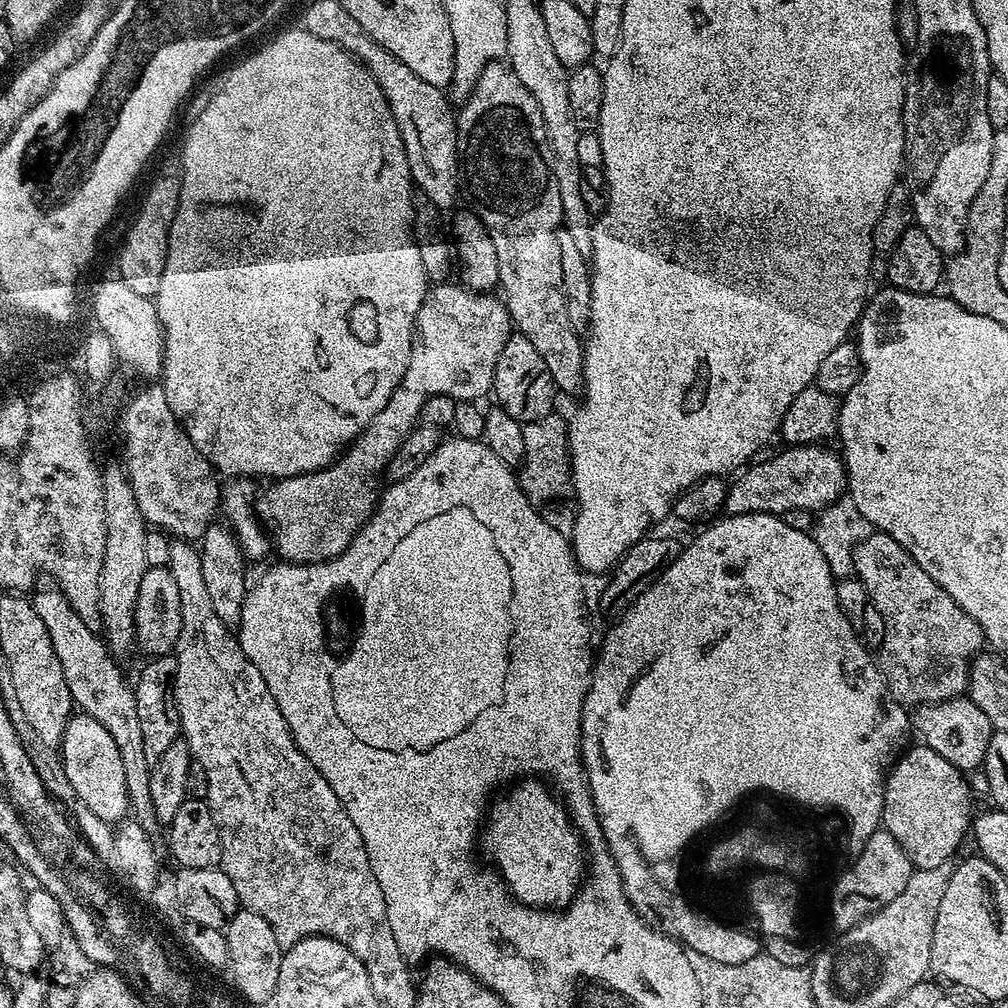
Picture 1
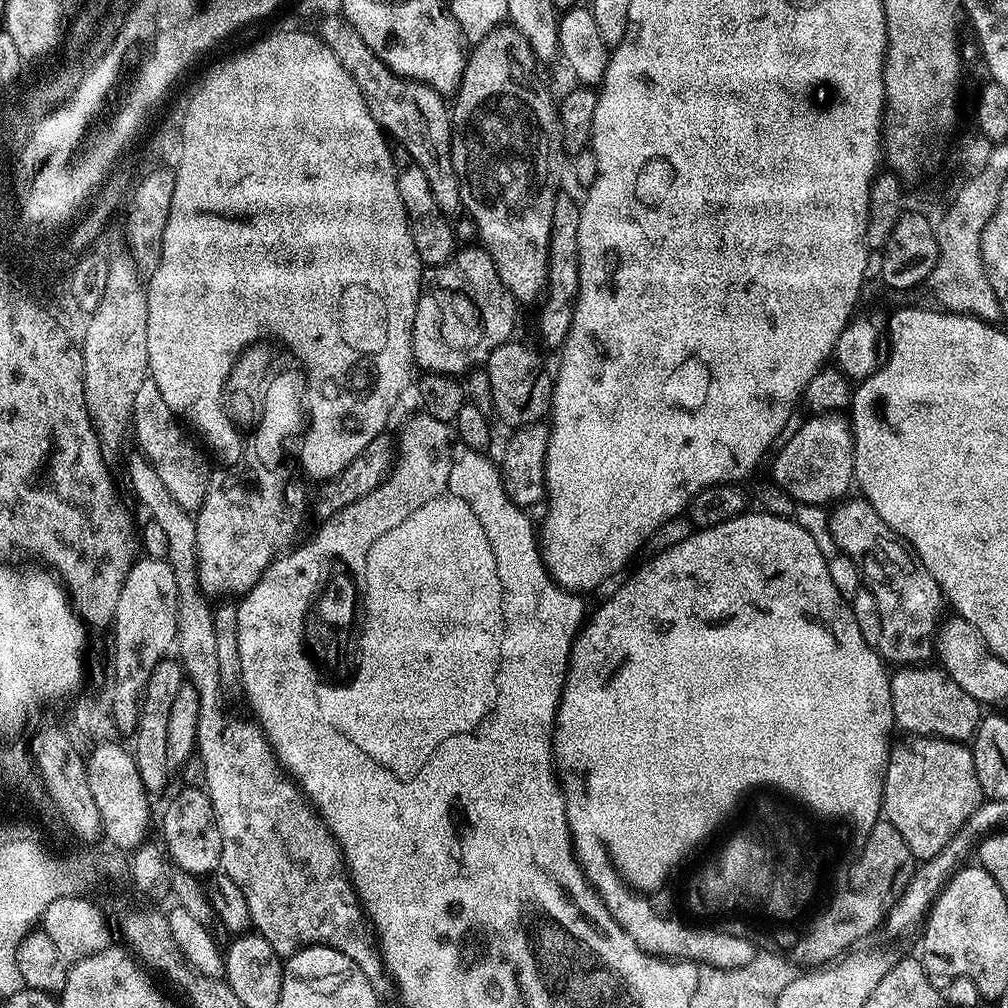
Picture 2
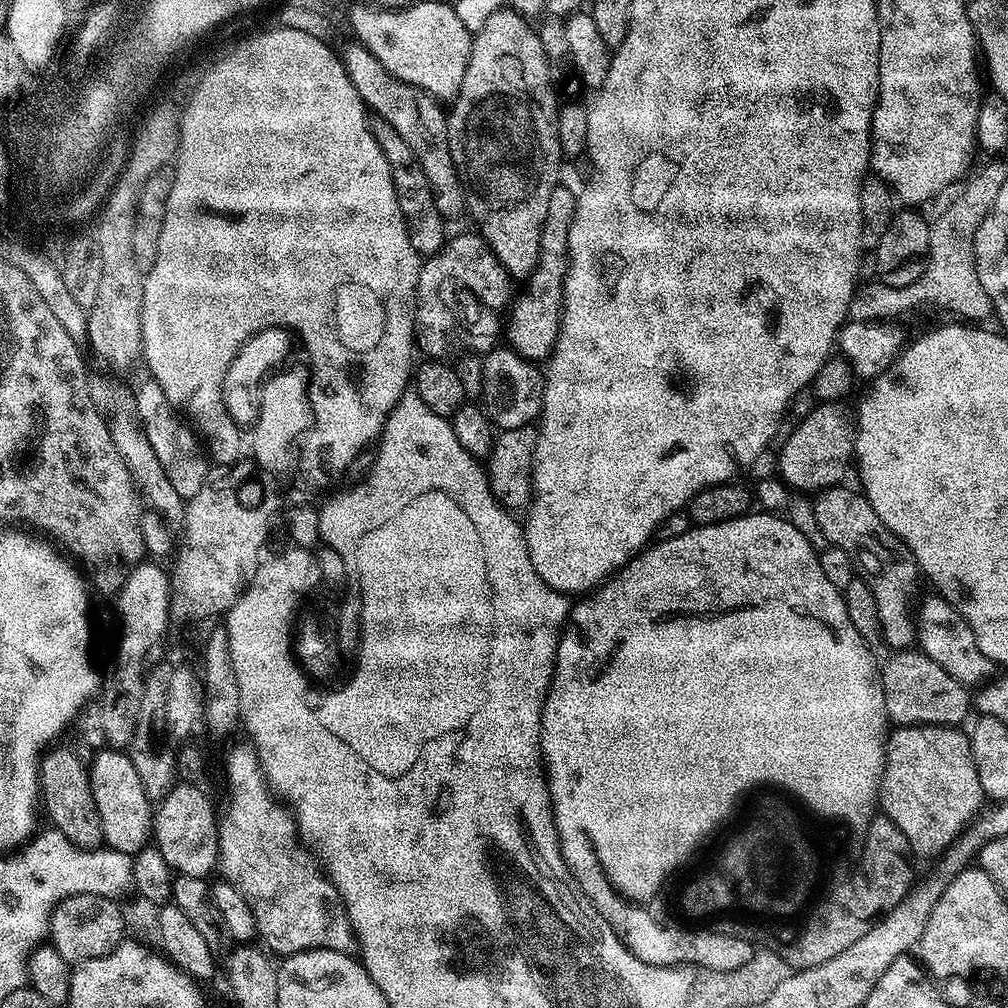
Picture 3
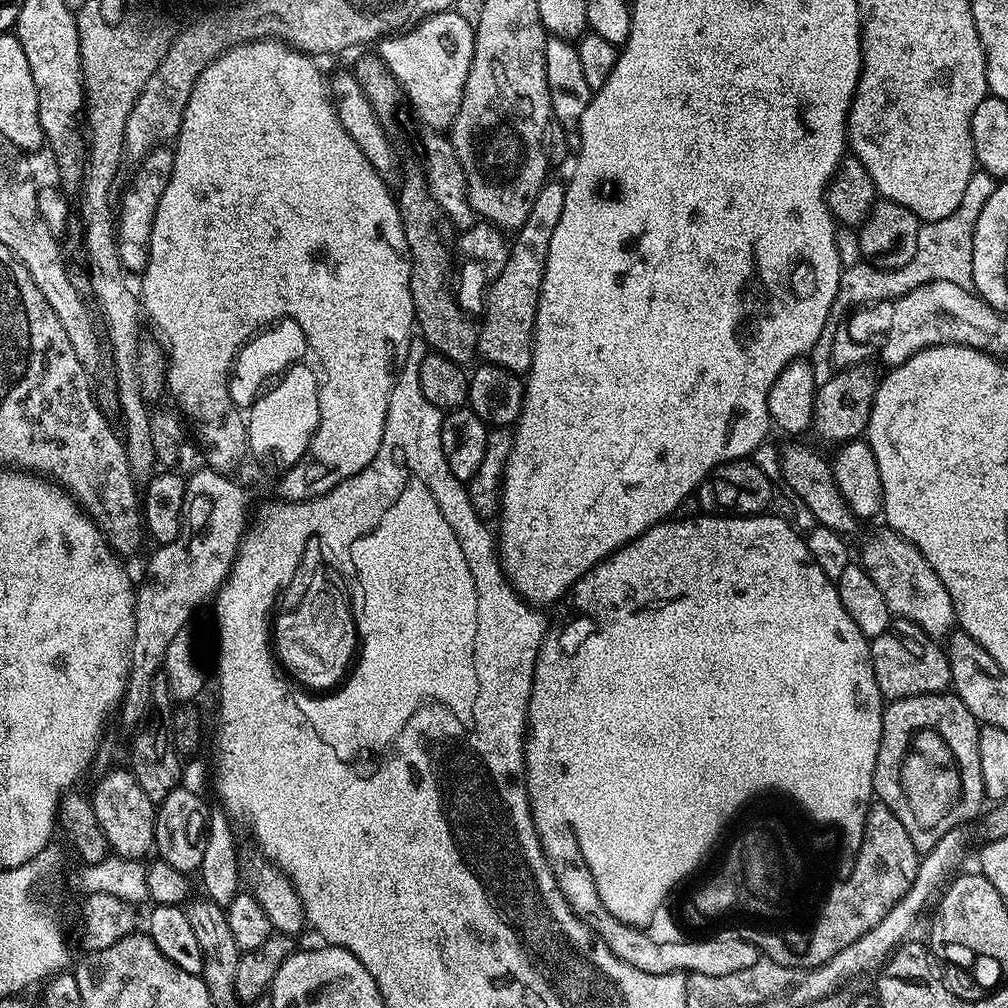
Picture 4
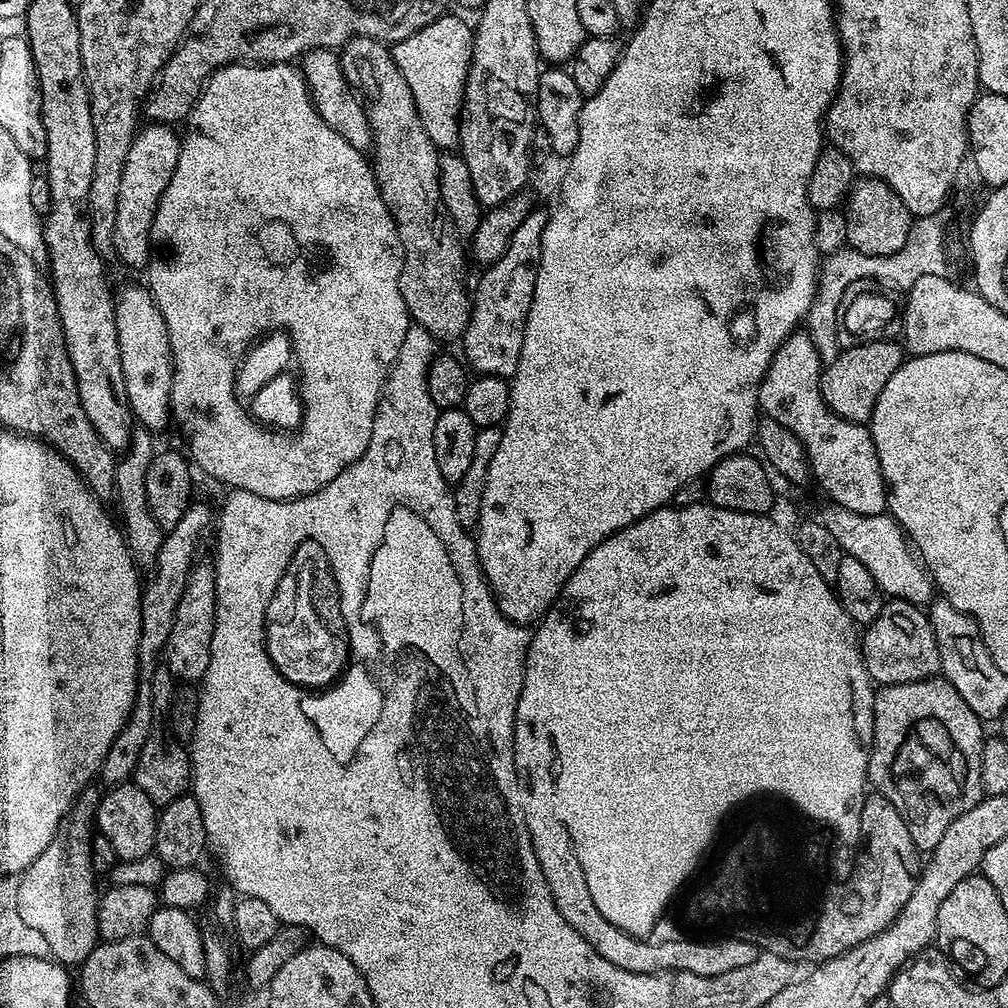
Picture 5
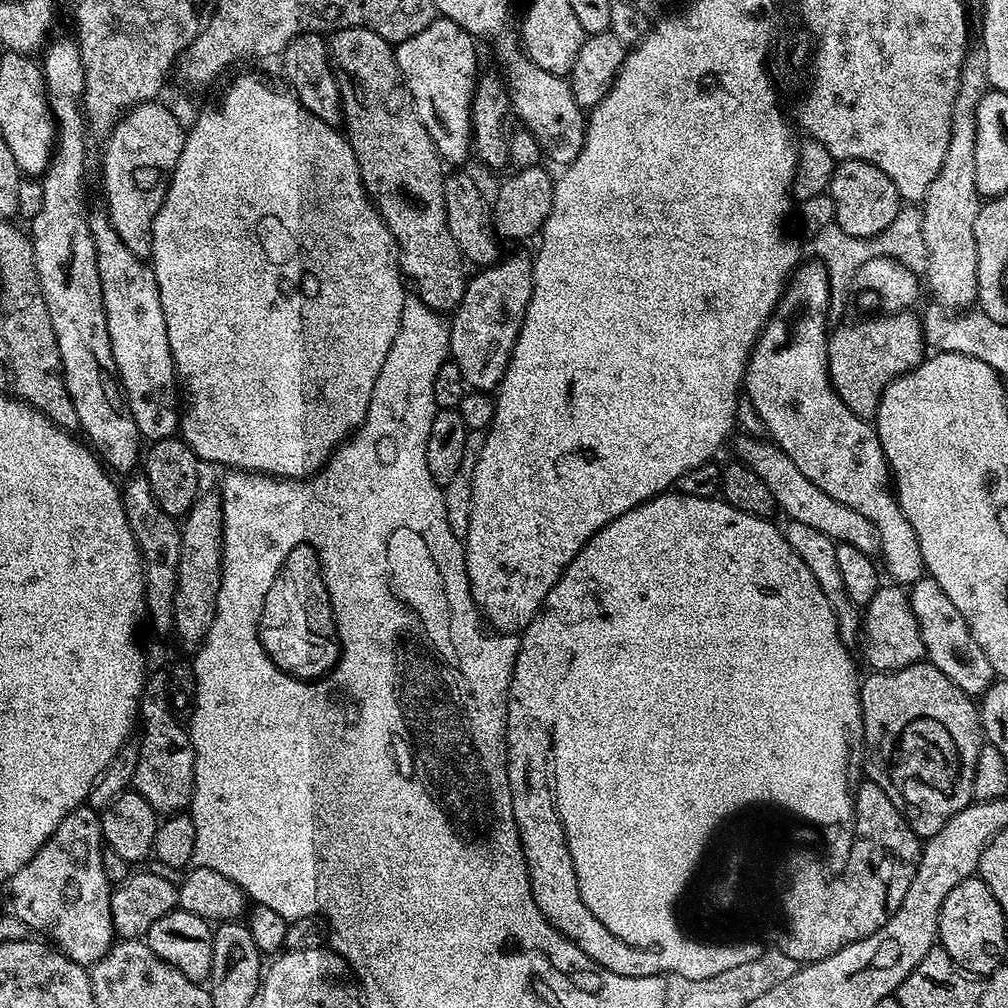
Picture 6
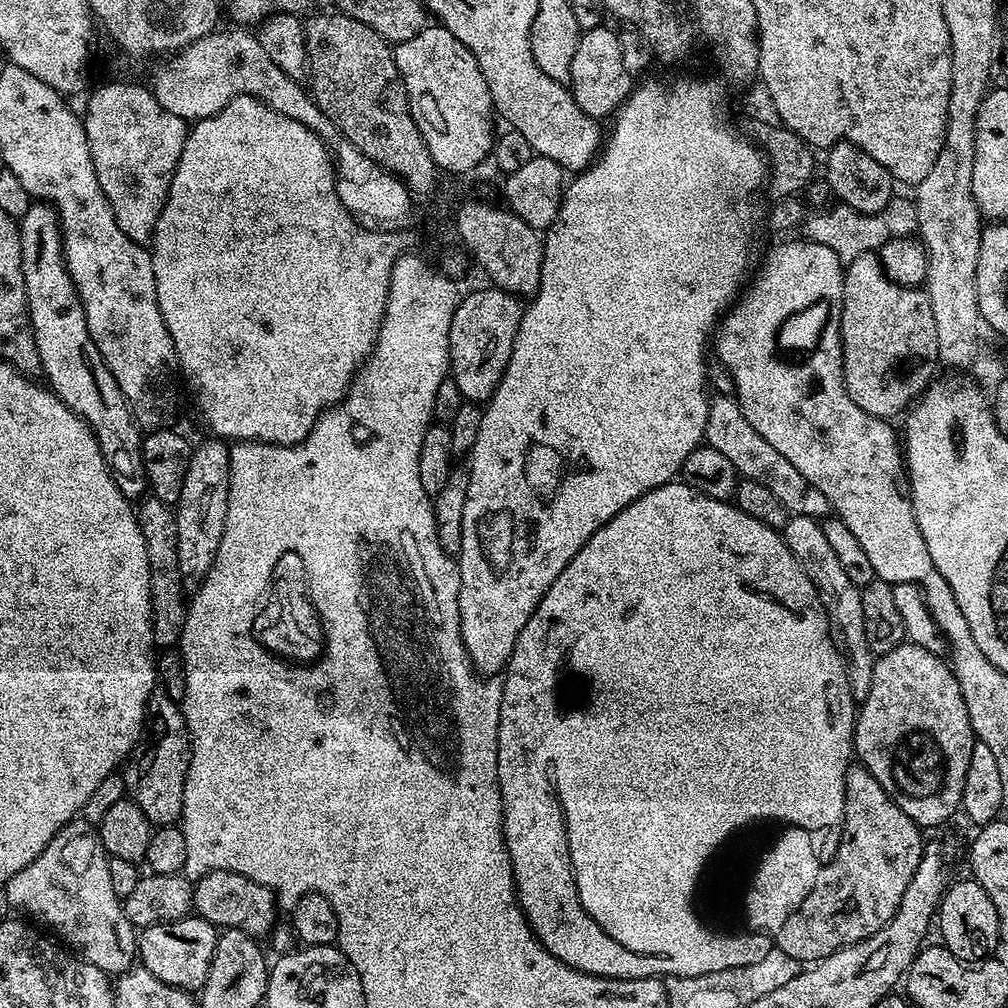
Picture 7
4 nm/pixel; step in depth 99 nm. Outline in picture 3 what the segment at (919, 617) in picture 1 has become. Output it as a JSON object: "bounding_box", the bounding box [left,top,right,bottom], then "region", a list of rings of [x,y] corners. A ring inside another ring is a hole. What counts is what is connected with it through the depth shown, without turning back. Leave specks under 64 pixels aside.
{"bounding_box":[812,486,918,650],"region":[[[831,486],[821,488],[815,493],[812,500],[814,518],[818,518],[818,526],[822,529],[825,541],[833,548],[846,550],[850,554],[853,565],[862,571],[862,578],[870,586],[874,594],[874,602],[878,602],[878,618],[880,619],[880,634],[883,643],[889,644],[892,650],[908,650],[913,647],[916,640],[916,625],[913,617],[908,616],[908,603],[912,600],[912,591],[916,588],[916,576],[918,569],[916,560],[912,557],[912,552],[894,535],[891,530],[884,525],[882,518],[874,514],[874,506],[859,491],[845,486]]]}

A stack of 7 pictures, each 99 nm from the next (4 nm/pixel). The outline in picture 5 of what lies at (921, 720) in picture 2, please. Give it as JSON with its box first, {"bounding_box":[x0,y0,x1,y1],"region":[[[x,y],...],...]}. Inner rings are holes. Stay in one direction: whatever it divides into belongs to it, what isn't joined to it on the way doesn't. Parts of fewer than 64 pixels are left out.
{"bounding_box":[862,599,940,686],"region":[[[889,599],[880,617],[863,629],[862,651],[868,676],[880,686],[918,682],[940,672],[940,655],[925,609],[905,600]]]}

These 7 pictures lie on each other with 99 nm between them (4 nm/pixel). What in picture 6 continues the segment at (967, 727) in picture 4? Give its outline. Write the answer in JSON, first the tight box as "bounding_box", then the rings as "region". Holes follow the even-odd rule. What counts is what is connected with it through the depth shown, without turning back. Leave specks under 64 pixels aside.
{"bounding_box":[860,662,986,838],"region":[[[931,662],[911,664],[894,672],[873,671],[868,675],[872,676],[865,675],[860,685],[867,779],[886,790],[886,798],[898,806],[917,836],[927,838],[938,834],[958,810],[974,800],[974,766],[978,766],[978,754],[986,742],[977,701],[954,686]]]}

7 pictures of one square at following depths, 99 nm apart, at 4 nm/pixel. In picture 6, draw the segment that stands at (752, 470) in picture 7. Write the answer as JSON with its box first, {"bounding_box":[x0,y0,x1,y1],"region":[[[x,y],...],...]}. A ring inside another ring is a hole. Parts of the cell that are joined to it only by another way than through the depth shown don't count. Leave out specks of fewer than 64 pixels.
{"bounding_box":[735,434,880,554],"region":[[[747,434],[738,436],[735,437],[735,440],[737,439],[735,459],[750,470],[754,470],[754,474],[758,474],[762,482],[766,482],[770,494],[774,494],[777,509],[781,513],[785,512],[788,520],[806,522],[806,526],[814,526],[814,530],[822,530],[822,534],[826,534],[837,544],[858,546],[858,550],[869,554],[879,549],[880,535],[876,533],[876,527],[866,518],[862,518],[858,510],[850,510],[850,506],[842,506],[838,498],[830,498],[826,490],[814,486],[814,482],[810,482],[810,478],[806,478],[806,474],[802,474],[802,470],[798,470],[798,466],[794,466],[794,462],[790,462],[787,454],[771,439]]]}

